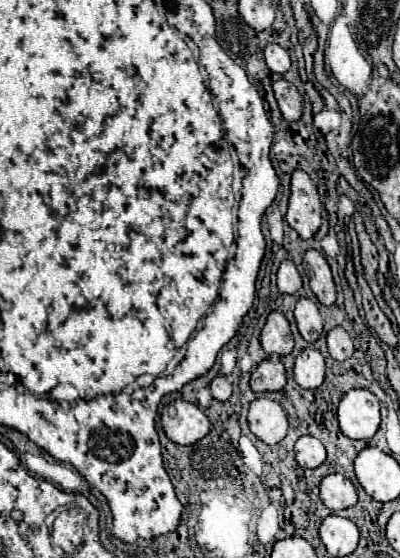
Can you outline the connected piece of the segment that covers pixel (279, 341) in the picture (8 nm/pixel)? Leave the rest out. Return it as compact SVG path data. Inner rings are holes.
M272 312L262 328L260 334L260 344L266 350L266 354L278 354L286 356L294 350L294 338L290 324L282 312Z

